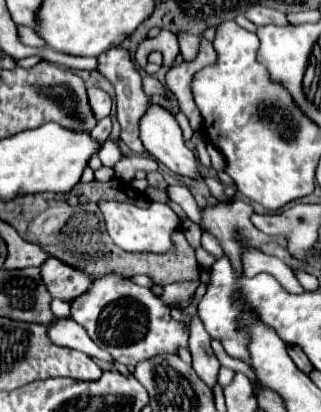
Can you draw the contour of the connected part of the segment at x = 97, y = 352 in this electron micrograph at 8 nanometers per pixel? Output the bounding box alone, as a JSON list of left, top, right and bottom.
[48,319,112,361]

